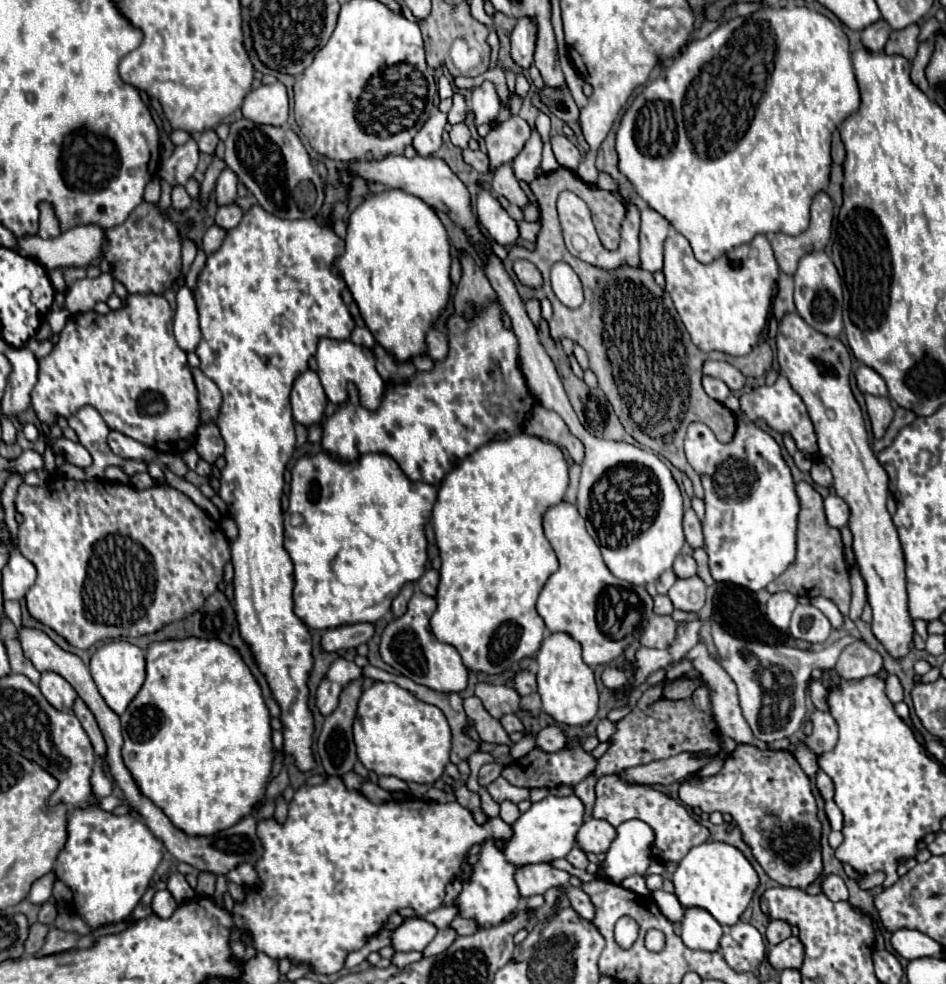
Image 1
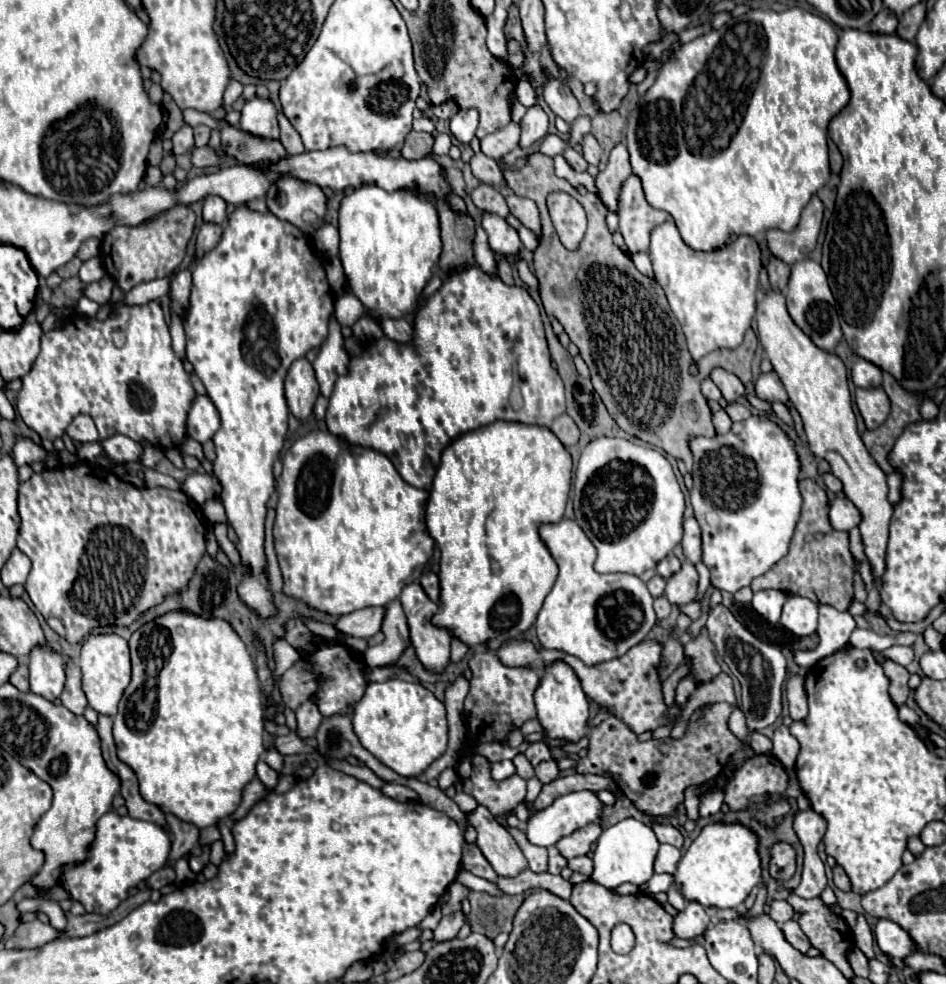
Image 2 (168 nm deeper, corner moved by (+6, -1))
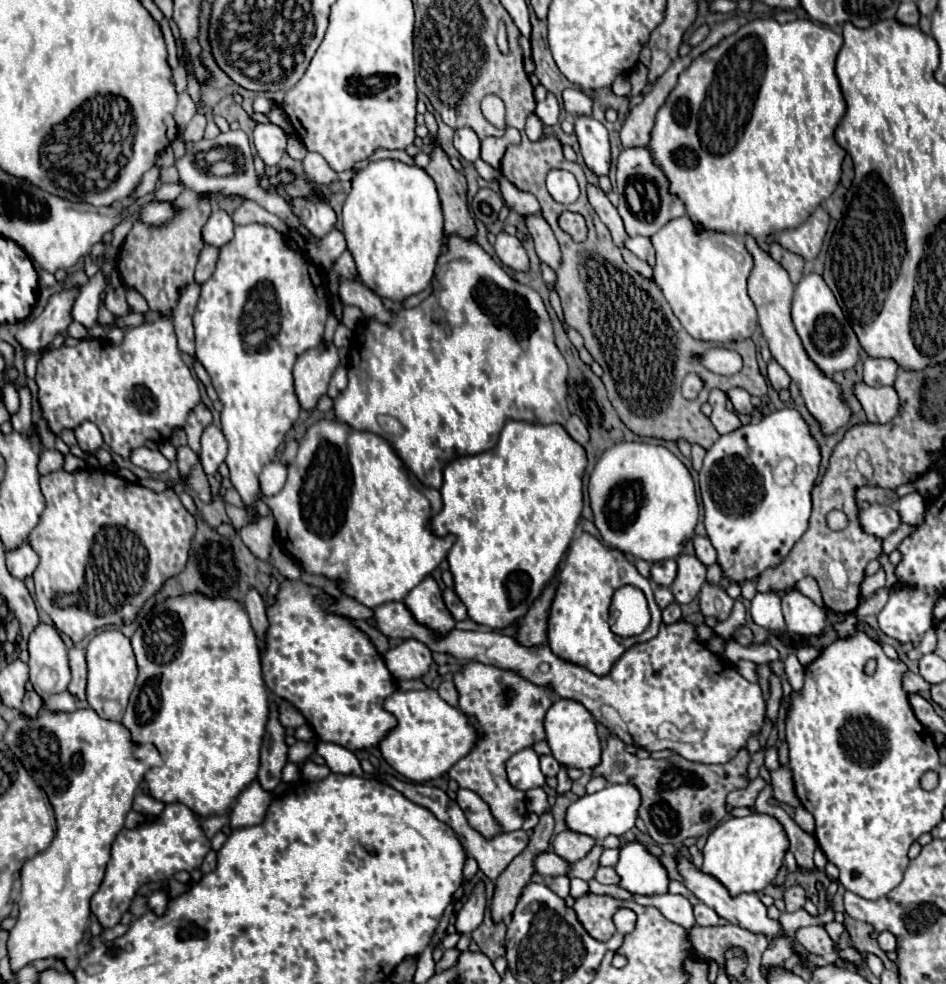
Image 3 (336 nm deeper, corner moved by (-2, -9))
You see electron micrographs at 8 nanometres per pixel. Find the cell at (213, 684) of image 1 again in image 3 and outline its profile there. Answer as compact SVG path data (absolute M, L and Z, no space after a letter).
M179 596L179 598L169 598L161 604L157 604L141 622L141 626L137 628L137 632L131 638L131 646L137 658L137 666L139 666L139 676L137 676L137 684L135 690L129 698L129 706L127 712L123 716L123 726L131 732L131 742L135 746L145 746L145 744L153 744L159 754L163 764L161 766L153 766L147 770L145 780L149 786L149 794L163 802L163 804L185 804L193 814L201 816L201 818L209 818L209 816L221 816L227 814L233 806L233 802L237 800L237 796L257 778L259 772L259 750L263 744L263 736L265 736L265 726L267 726L267 716L269 716L269 698L267 698L267 688L265 688L265 680L263 680L263 672L261 672L261 654L257 648L257 638L255 632L249 624L247 612L241 608L241 604L233 604L233 600L209 600L205 596Z

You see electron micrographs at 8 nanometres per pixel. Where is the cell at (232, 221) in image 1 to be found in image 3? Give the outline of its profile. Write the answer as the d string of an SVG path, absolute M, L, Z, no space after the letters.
M205 244L203 250L201 250L201 254L199 254L197 268L195 268L195 280L199 284L203 284L213 274L213 270L217 266L217 260L219 260L219 248Z

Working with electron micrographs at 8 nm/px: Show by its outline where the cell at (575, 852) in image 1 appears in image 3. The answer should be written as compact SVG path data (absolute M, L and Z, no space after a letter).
M599 866L597 874L595 874L595 880L601 882L601 884L617 884L617 874L613 872L613 868Z

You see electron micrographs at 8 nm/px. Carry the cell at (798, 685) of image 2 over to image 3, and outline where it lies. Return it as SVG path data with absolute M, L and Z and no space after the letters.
M795 654L787 656L787 660L785 660L785 672L787 672L787 680L789 680L793 692L799 692L803 688L803 682L805 682L805 668L799 664L799 660L797 660Z

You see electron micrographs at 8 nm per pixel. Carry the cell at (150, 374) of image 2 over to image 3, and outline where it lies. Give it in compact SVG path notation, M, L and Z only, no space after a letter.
M163 316L155 322L127 330L121 344L111 344L107 340L79 340L77 346L63 344L45 350L37 362L37 402L41 416L47 420L47 426L55 436L61 436L63 430L75 430L81 422L91 420L101 430L111 452L127 458L133 448L139 448L145 442L167 442L173 430L185 426L189 412L201 402L201 394L197 380L177 348L173 324Z

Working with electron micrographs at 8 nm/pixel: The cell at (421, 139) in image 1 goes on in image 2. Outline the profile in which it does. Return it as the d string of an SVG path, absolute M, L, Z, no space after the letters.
M413 130L413 132L405 138L405 142L403 142L403 146L401 146L403 158L405 158L405 160L419 160L419 158L423 158L425 154L429 154L431 146L433 146L433 136L431 136L431 134L427 134L427 132L415 132L415 130Z

